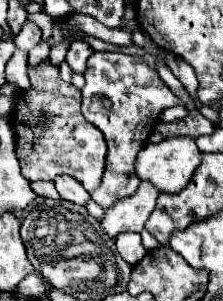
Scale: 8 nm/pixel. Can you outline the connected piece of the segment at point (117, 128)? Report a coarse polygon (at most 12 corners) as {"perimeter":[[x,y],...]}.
{"perimeter":[[95,51],[83,115],[107,141],[91,199],[131,197],[135,157],[183,105],[145,61]]}

